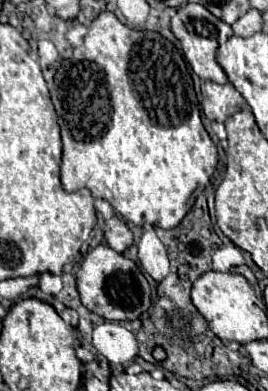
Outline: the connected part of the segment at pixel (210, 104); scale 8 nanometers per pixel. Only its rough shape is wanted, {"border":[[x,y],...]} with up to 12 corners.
{"border":[[206,81],[202,111],[226,121],[246,109],[232,83]]}

